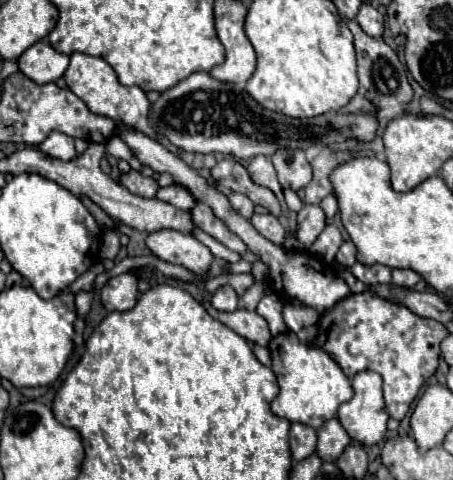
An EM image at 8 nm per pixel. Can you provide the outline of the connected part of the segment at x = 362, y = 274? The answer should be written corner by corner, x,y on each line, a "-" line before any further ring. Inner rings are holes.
355,262
355,266
351,268
352,274
365,282
365,284
381,284
381,282
391,282
391,268
383,266
383,264
361,264
361,262

